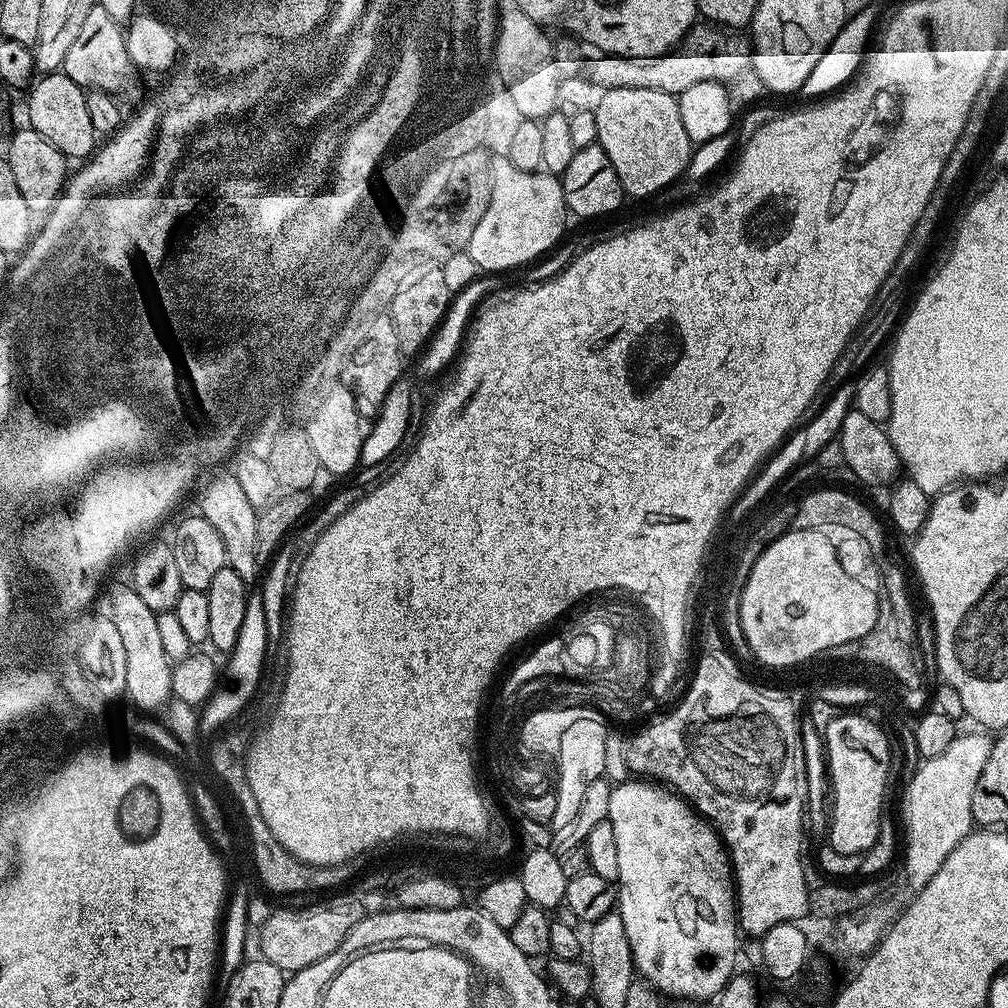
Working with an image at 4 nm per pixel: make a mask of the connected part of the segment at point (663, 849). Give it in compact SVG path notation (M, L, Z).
M629 778L613 787L607 820L614 826L618 846L618 911L626 925L626 938L630 938L637 973L665 997L711 1001L732 979L737 971L736 956L738 960L738 905L723 840L683 796L644 778Z

